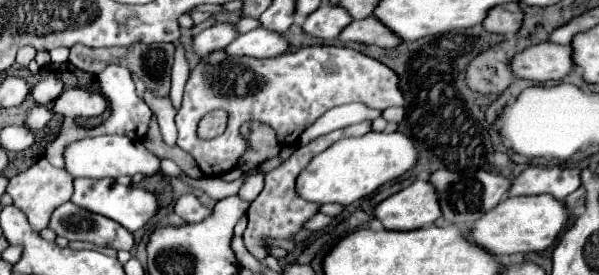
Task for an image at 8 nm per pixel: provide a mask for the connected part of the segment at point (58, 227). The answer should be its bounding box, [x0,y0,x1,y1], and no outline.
[48,201,134,251]

